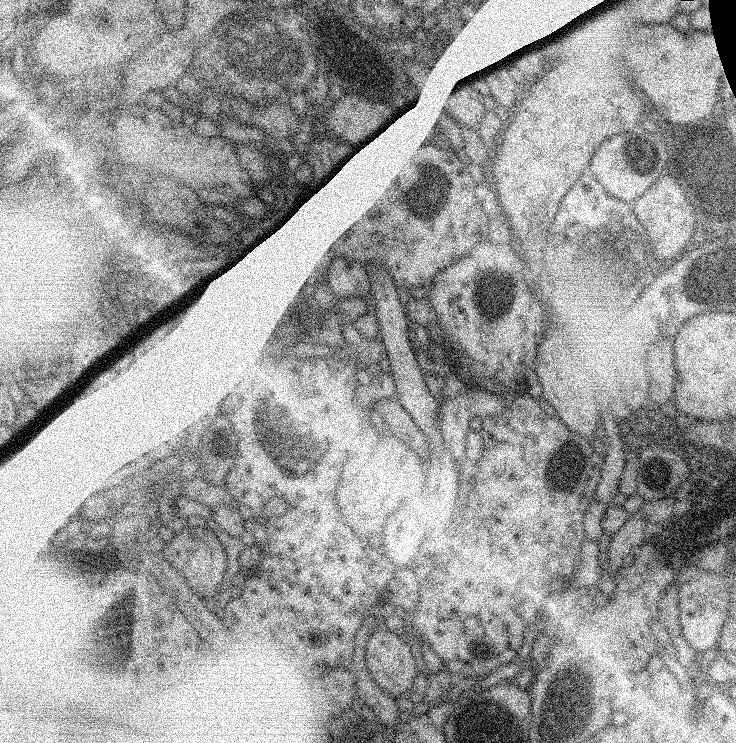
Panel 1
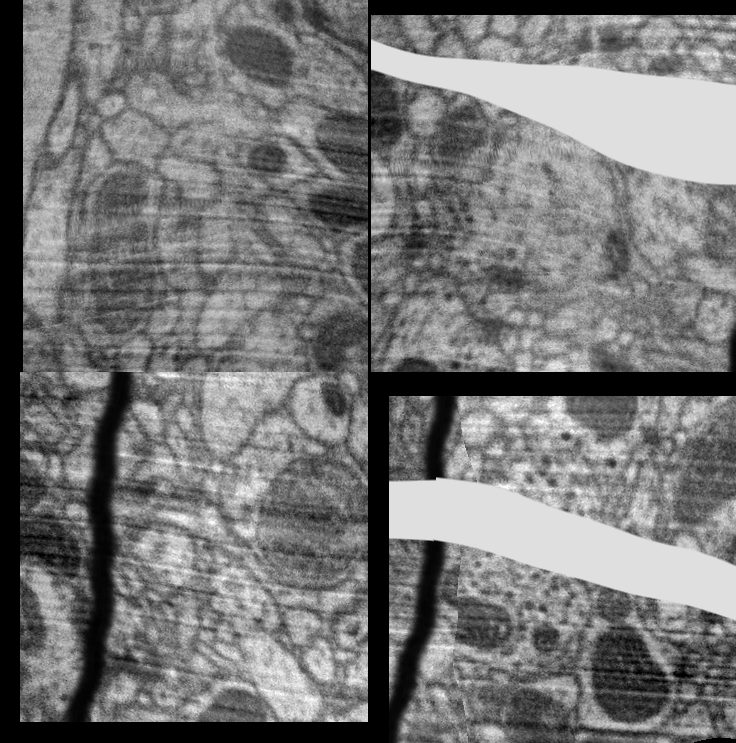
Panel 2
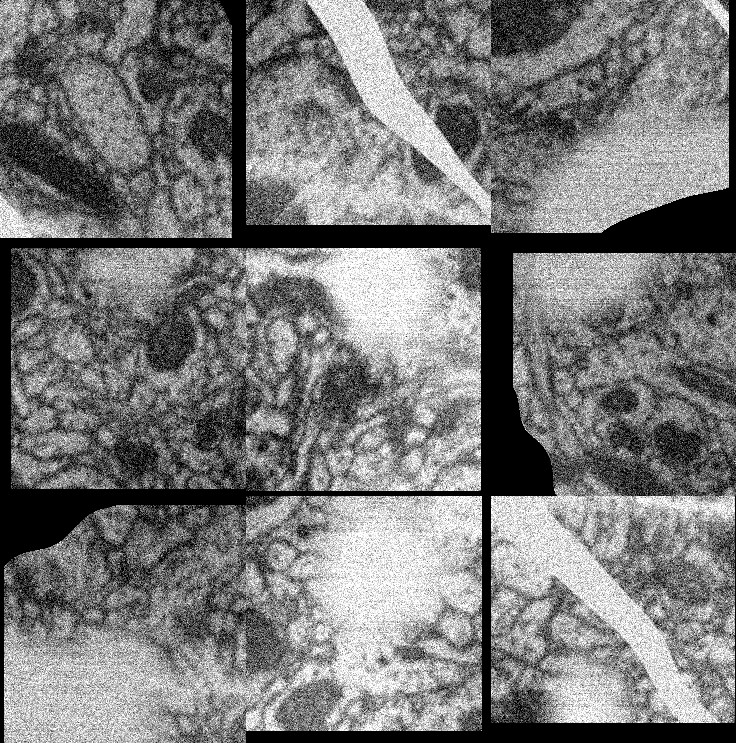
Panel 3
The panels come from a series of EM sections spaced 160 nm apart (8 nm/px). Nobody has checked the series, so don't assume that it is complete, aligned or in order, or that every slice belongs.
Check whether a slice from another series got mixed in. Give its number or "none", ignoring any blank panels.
3

